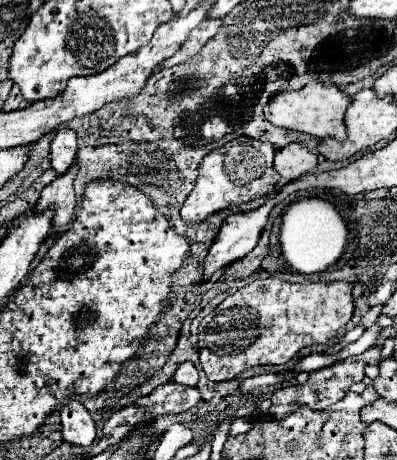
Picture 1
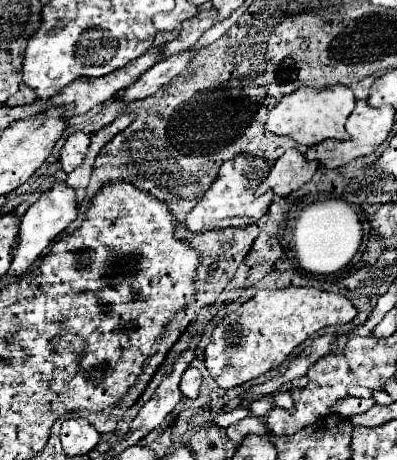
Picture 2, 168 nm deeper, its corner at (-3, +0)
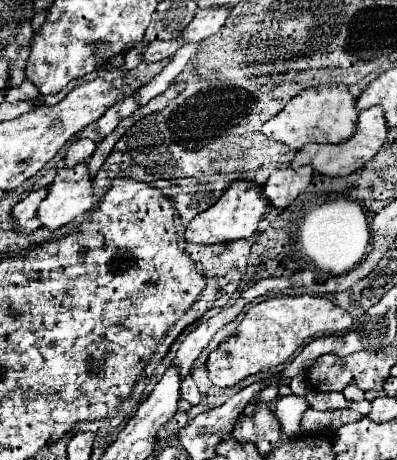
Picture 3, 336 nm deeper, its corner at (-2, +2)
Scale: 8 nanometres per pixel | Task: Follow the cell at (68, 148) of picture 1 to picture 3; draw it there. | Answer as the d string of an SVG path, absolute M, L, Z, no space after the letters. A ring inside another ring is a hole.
M78 139L78 141L74 141L70 145L70 149L68 149L68 155L66 155L66 167L74 167L80 161L90 159L92 153L94 153L94 149L96 149L96 143L90 141L90 139Z

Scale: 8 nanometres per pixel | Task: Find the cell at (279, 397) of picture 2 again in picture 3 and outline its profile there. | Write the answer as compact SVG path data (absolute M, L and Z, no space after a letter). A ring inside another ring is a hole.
M288 395L276 400L274 413L278 417L284 435L288 435L290 439L296 439L300 435L300 421L308 407L310 405L306 397Z

